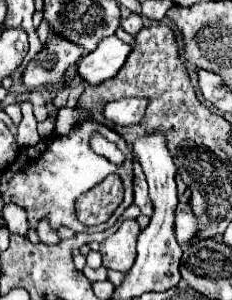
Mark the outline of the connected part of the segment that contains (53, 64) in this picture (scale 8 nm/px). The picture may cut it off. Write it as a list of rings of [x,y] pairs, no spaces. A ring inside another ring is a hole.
[[[53,34],[47,46],[23,72],[23,84],[33,90],[39,90],[41,86],[63,88],[67,68],[79,64],[81,56],[83,56],[83,48]]]

